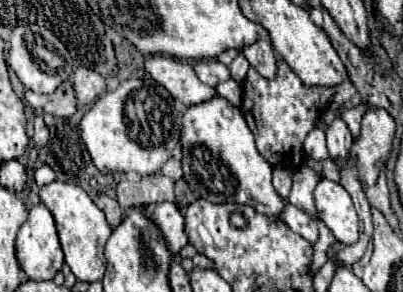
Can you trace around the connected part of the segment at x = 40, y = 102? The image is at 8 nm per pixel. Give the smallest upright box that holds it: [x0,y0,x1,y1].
[30,82,76,118]

